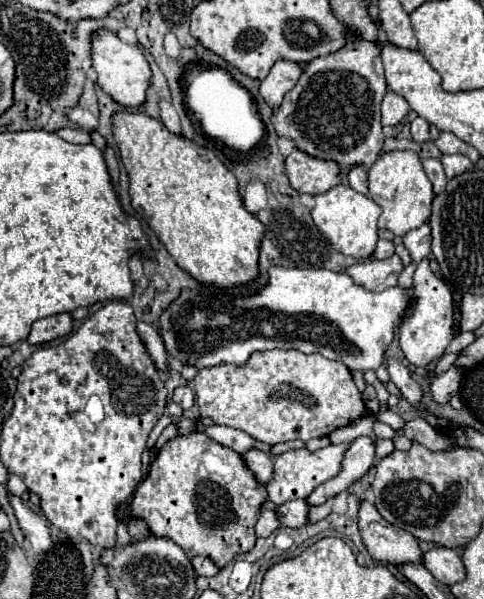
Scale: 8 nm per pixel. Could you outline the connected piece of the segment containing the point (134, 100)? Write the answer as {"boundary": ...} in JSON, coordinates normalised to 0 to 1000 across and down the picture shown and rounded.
{"boundary":[[[198,48],[186,62],[186,98],[190,112],[202,125],[198,139],[252,179],[285,179],[298,172],[298,152],[310,135],[310,112],[298,88],[281,75],[264,75],[248,68],[248,62],[223,48]]]}

